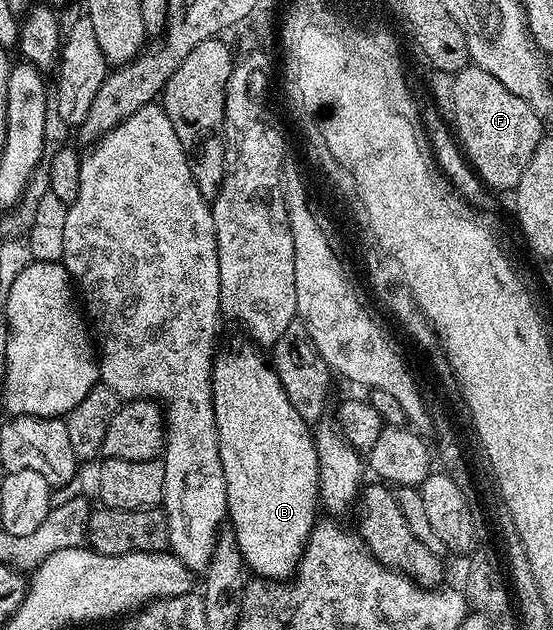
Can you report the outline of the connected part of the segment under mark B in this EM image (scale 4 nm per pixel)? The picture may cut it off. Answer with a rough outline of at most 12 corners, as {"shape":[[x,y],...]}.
{"shape":[[252,342],[218,350],[228,526],[254,576],[319,515],[310,424]]}

